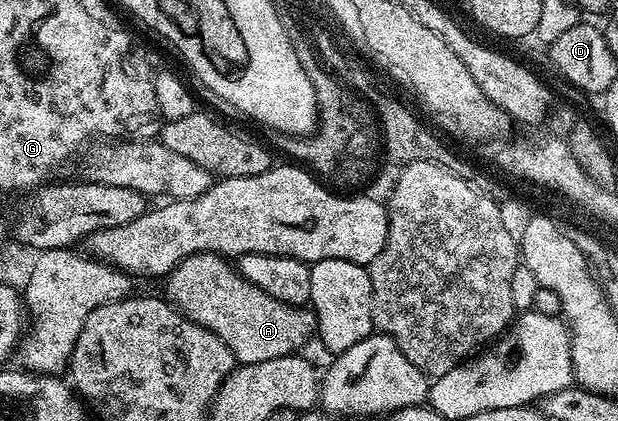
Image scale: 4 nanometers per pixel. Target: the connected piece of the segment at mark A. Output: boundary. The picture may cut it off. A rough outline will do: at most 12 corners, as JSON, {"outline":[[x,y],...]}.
{"outline":[[208,251],[166,276],[166,298],[236,364],[303,349],[310,306],[269,297]]}

